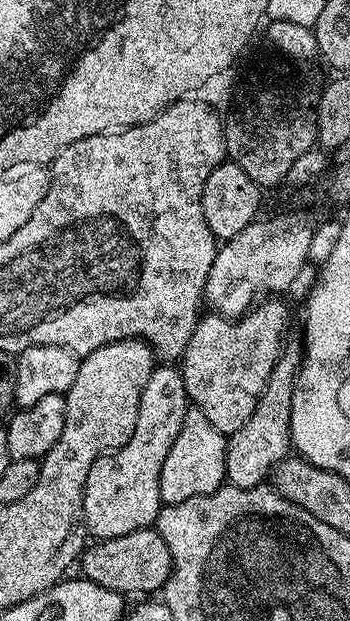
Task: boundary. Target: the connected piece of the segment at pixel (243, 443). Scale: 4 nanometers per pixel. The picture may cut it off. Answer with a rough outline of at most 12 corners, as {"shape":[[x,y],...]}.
{"shape":[[284,345],[255,406],[225,445],[225,478],[259,488],[291,452],[303,359]]}

